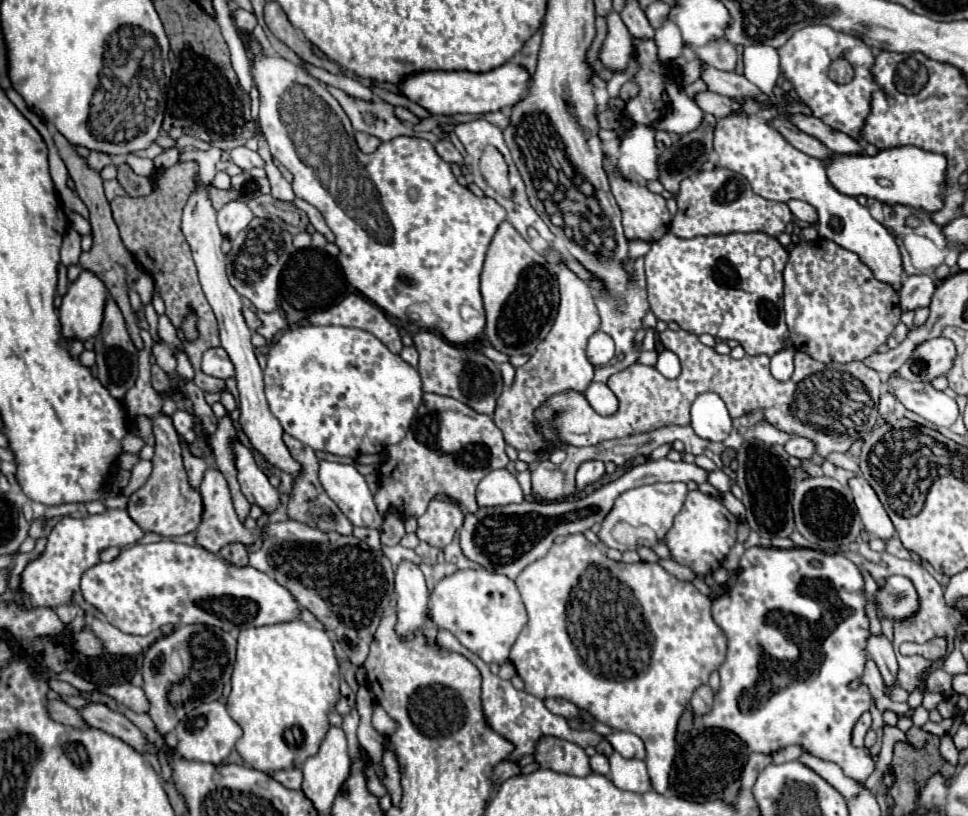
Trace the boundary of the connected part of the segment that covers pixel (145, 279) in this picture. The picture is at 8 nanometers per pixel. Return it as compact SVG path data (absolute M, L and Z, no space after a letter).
M142 273L142 275L136 279L134 289L138 291L138 295L140 295L140 299L142 299L144 305L152 301L152 279L150 279L148 273Z

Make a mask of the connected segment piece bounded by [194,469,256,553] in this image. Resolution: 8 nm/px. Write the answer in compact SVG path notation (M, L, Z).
M208 469L204 475L204 481L200 485L200 495L202 495L202 519L200 525L196 527L194 535L196 535L196 545L210 551L210 553L218 553L222 547L230 545L230 543L242 543L244 547L254 545L254 535L252 531L248 531L244 527L244 523L238 519L234 507L232 507L232 499L230 499L230 491L228 491L228 483L224 479L224 475L218 469Z

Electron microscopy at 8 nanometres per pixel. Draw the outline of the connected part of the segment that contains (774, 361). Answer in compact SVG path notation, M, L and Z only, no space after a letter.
M786 347L770 357L770 371L778 381L790 379L792 371L794 371L794 353L796 351L792 347Z

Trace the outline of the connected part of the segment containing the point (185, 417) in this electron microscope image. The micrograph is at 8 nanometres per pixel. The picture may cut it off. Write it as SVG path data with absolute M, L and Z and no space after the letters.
M178 409L178 411L172 415L172 421L174 421L176 433L190 445L190 443L196 439L196 433L194 433L194 429L192 429L192 415L188 415L186 411Z

